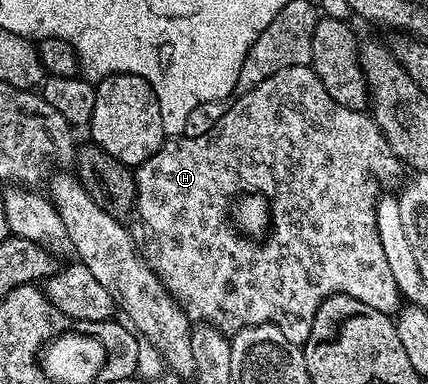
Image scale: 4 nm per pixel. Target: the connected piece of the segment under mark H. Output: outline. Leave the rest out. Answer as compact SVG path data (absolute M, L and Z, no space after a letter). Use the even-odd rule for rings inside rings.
M311 65L306 66L291 66L290 68L282 68L282 72L274 72L274 76L270 76L266 80L262 80L262 84L258 84L252 90L245 90L231 103L232 107L225 109L220 117L215 119L210 128L210 132L206 132L202 136L194 136L193 138L186 138L183 136L172 136L165 141L163 146L158 148L158 152L154 152L154 156L150 156L150 160L146 160L140 166L135 167L136 179L136 198L134 205L134 214L140 217L140 226L133 225L131 227L132 237L136 241L136 248L146 260L146 264L158 276L158 280L162 280L162 284L170 292L170 296L174 296L174 300L183 308L184 313L188 315L189 319L195 320L200 324L207 324L218 328L223 334L229 336L236 334L244 326L257 326L258 324L266 324L267 322L278 327L282 332L282 336L286 336L286 340L290 340L294 345L303 347L304 341L310 336L310 328L314 324L314 316L318 312L318 308L330 296L335 294L348 294L352 298L362 300L362 304L370 304L370 308L378 308L378 312L392 316L399 311L402 305L400 297L400 289L394 284L394 275L390 273L390 264L386 264L386 256L382 252L382 244L378 240L378 230L376 228L376 204L378 201L378 193L376 194L376 182L388 182L391 178L396 178L402 171L402 163L396 157L395 152L390 148L390 144L386 140L384 133L378 128L376 119L372 117L371 113L364 110L351 110L342 104L338 104L328 92L326 88L322 88L322 82L318 80L318 76L313 72ZM247 193L262 194L267 199L268 208L270 211L270 229L267 231L266 237L263 240L249 240L231 221L228 222L224 217L229 217L230 207L233 205L234 199L237 196L243 196Z

